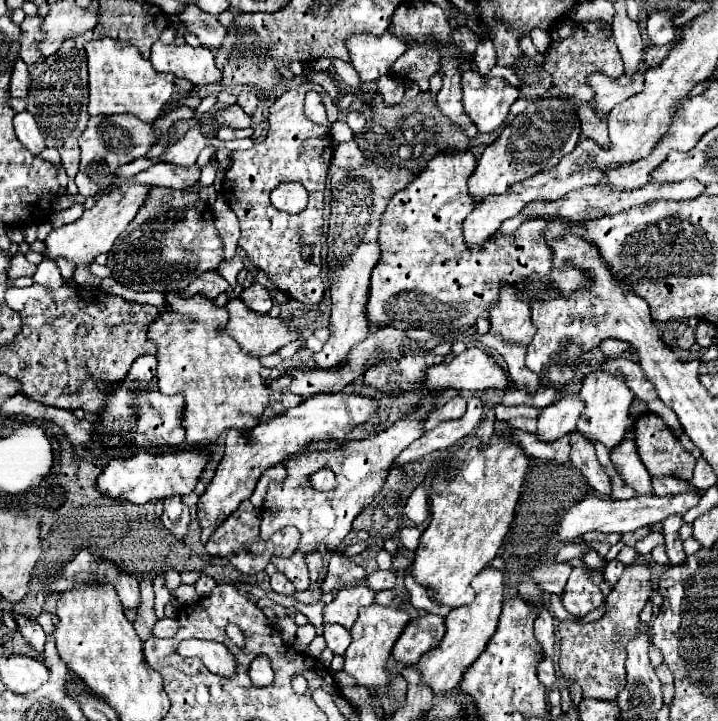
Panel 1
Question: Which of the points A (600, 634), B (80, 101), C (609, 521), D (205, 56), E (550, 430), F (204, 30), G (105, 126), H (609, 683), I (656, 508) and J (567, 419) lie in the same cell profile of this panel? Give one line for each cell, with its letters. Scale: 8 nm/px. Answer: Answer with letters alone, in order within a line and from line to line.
A H
B
C I
D
E J
F
G

